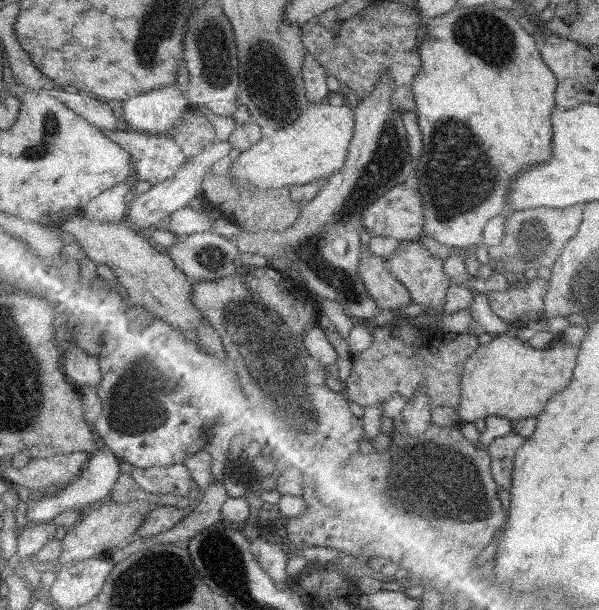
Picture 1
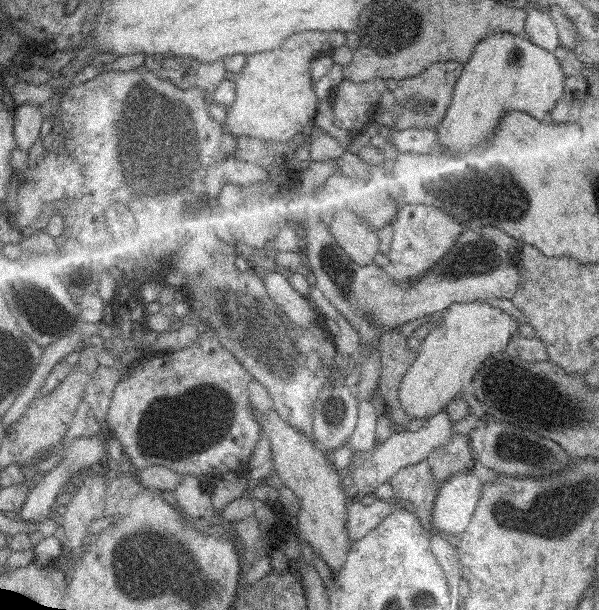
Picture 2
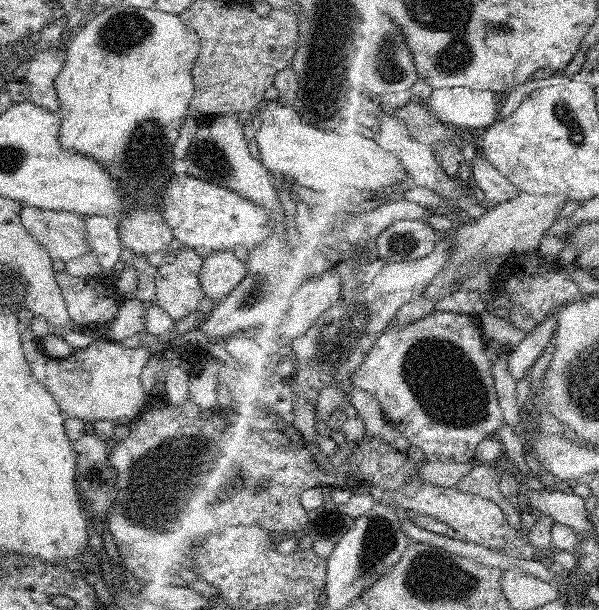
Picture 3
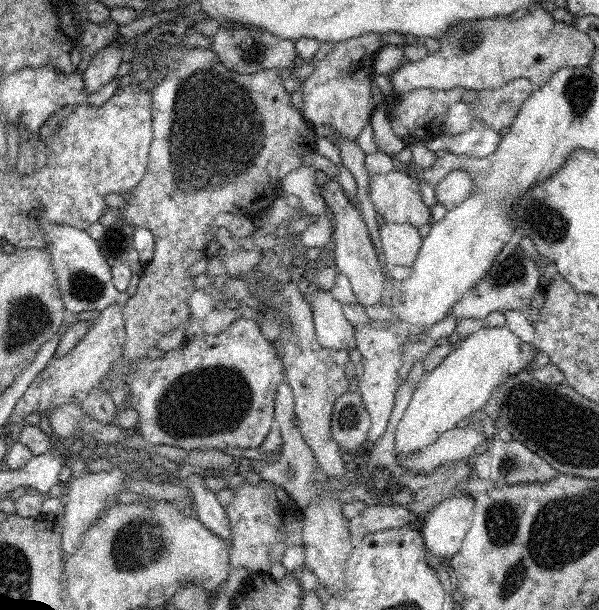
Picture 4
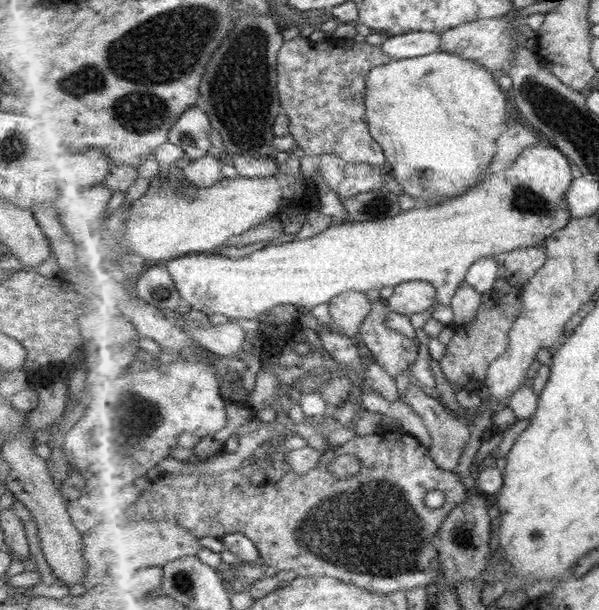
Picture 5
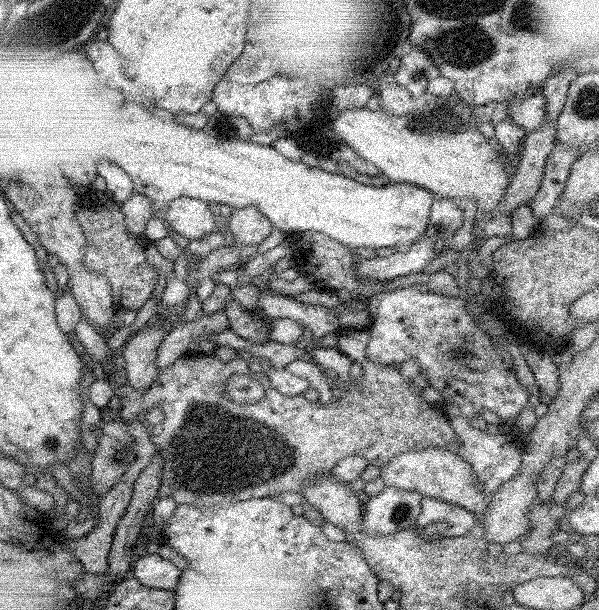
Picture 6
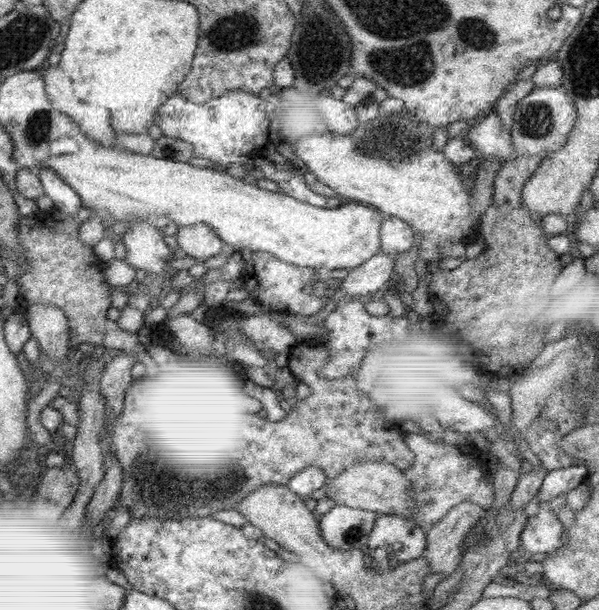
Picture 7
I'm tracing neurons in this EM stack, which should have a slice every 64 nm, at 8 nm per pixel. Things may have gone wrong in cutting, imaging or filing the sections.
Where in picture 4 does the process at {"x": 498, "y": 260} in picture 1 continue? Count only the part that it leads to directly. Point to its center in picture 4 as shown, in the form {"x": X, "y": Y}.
{"x": 494, "y": 109}

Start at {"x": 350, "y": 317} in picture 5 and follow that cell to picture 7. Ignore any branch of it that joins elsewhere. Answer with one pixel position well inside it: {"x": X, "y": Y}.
{"x": 198, "y": 241}

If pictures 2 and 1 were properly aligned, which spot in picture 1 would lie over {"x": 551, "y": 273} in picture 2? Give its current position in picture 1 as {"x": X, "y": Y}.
{"x": 394, "y": 78}

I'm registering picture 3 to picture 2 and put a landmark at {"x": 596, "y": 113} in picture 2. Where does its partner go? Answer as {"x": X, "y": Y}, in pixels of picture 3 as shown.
{"x": 34, "y": 67}

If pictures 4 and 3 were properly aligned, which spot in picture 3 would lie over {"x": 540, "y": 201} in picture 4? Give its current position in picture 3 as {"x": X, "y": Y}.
{"x": 130, "y": 155}

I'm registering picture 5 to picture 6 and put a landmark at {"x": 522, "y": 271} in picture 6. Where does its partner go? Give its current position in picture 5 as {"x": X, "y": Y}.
{"x": 74, "y": 316}

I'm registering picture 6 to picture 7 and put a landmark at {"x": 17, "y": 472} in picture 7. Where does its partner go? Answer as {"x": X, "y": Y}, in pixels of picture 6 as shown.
{"x": 65, "y": 449}

